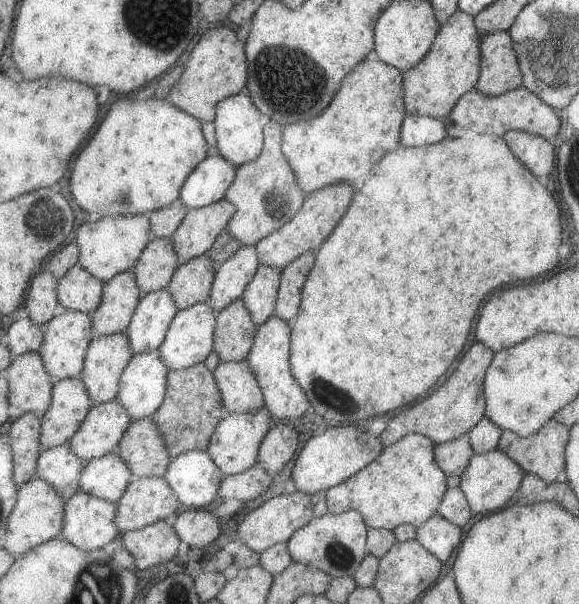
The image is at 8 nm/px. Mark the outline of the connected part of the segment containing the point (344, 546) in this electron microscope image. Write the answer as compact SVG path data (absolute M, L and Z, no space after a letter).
M350 509L341 515L329 512L323 517L315 517L310 524L296 531L288 542L289 549L294 562L323 570L333 579L354 577L370 554L367 547L368 529L363 513L356 509Z

